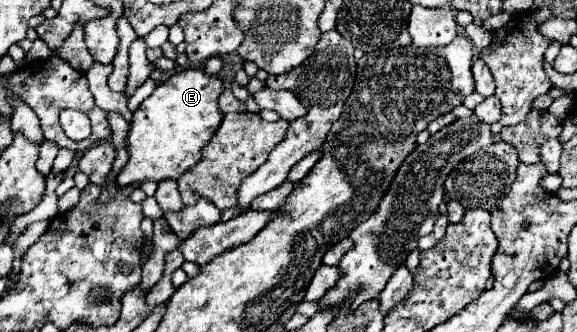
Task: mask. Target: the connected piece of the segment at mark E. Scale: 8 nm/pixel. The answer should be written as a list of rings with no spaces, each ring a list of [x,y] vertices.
[[[201,68],[177,72],[155,92],[141,102],[133,112],[127,132],[129,160],[117,176],[117,186],[143,184],[145,180],[177,180],[185,170],[193,168],[201,158],[201,148],[209,142],[221,124],[217,98],[223,92],[223,82],[217,76],[207,76]]]

